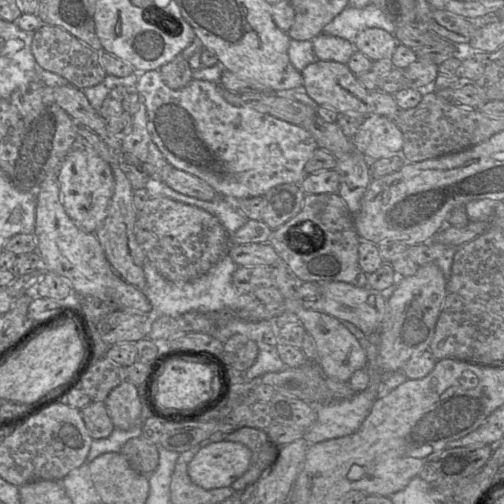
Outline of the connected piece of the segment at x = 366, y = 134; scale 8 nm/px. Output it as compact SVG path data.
M377 114L366 116L351 140L356 150L370 161L401 154L404 143L398 126L391 119Z

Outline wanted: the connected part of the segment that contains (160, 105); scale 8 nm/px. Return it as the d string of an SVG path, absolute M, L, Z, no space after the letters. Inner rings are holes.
M158 70L134 73L139 73L135 89L144 100L147 130L153 143L175 169L202 179L219 196L228 200L264 196L275 186L299 184L306 175L306 163L318 145L303 127L250 107L228 103L220 93L219 84L192 79L185 87L173 90L168 87Z

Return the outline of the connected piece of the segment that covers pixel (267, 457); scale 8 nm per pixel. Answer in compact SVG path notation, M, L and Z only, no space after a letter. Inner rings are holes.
M242 427L229 434L216 431L208 439L209 443L221 441L242 443L252 453L252 471L231 485L236 492L243 492L255 484L280 458L280 448L263 429Z

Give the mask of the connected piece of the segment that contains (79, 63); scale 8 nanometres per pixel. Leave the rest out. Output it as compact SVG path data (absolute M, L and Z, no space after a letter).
M44 24L35 31L31 51L39 67L63 77L79 89L96 86L108 75L99 63L99 51L85 45L58 26Z

